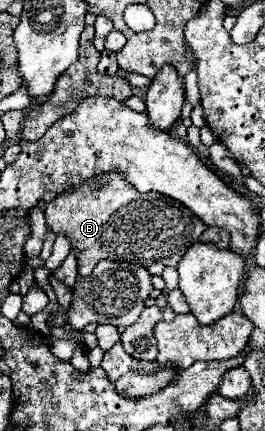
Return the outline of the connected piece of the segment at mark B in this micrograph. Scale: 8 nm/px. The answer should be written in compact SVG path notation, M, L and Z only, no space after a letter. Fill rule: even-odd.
M117 170L99 174L93 180L85 180L83 184L79 184L79 188L59 194L55 202L47 204L45 218L49 230L53 230L55 234L65 234L71 240L71 248L77 256L81 276L89 276L95 264L103 258L127 260L137 266L143 266L151 274L161 274L167 266L175 268L183 254L191 248L191 244L199 242L199 236L205 230L205 224L179 200L163 196L159 192L137 192L137 188L127 182L127 176Z

